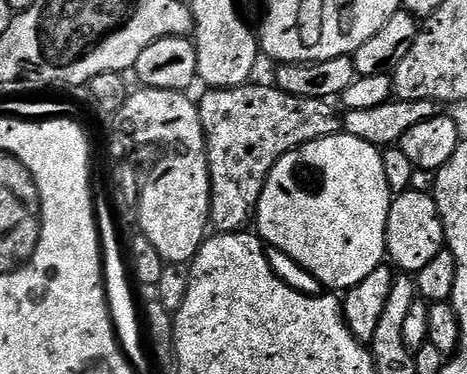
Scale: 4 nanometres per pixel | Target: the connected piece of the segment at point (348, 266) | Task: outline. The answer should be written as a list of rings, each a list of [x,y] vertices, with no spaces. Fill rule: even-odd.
[[[346,134],[321,138],[285,153],[275,163],[273,170],[267,175],[267,181],[263,184],[263,193],[257,205],[257,224],[259,220],[257,232],[270,247],[283,251],[293,262],[300,264],[313,278],[319,280],[324,289],[350,290],[356,288],[361,282],[365,282],[365,278],[369,278],[369,274],[373,274],[373,270],[377,270],[384,263],[387,256],[387,219],[392,199],[393,194],[389,190],[389,182],[385,182],[385,166],[380,149],[374,148],[369,142],[361,142],[361,138],[353,138]]]

